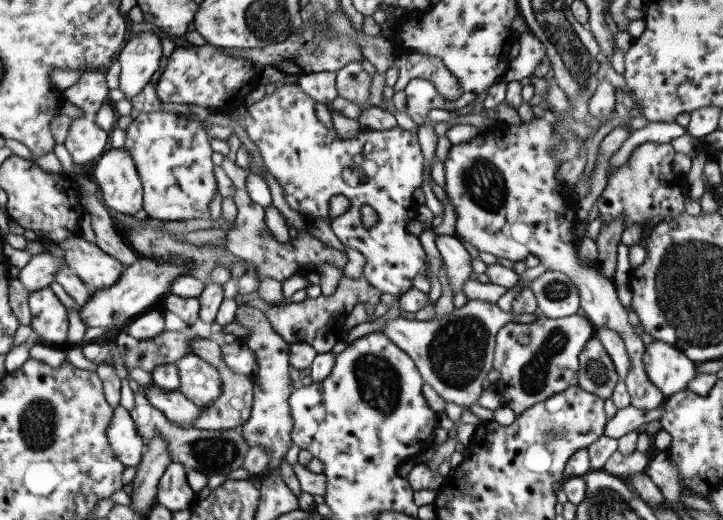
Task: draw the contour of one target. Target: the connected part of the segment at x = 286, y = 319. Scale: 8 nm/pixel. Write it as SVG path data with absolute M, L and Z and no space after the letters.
M341 274L333 294L322 299L312 300L305 305L288 301L283 306L275 305L275 307L265 310L264 314L267 322L271 324L273 332L277 332L289 345L291 343L307 343L317 353L325 353L331 350L334 342L347 336L349 329L343 327L343 322L353 306L363 302L369 303L371 306L380 306L379 296L381 293L379 289L369 284L362 274L355 279Z

